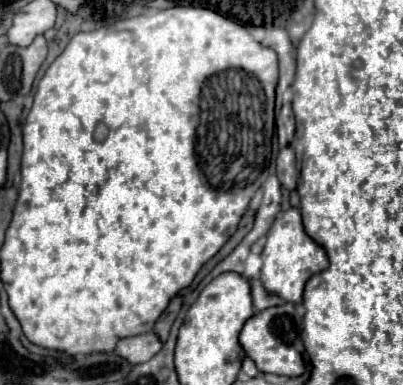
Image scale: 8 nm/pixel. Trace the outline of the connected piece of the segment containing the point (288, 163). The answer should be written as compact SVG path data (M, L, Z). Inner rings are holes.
M284 146L278 154L278 180L288 190L296 188L298 170L296 170L296 154L292 146Z

